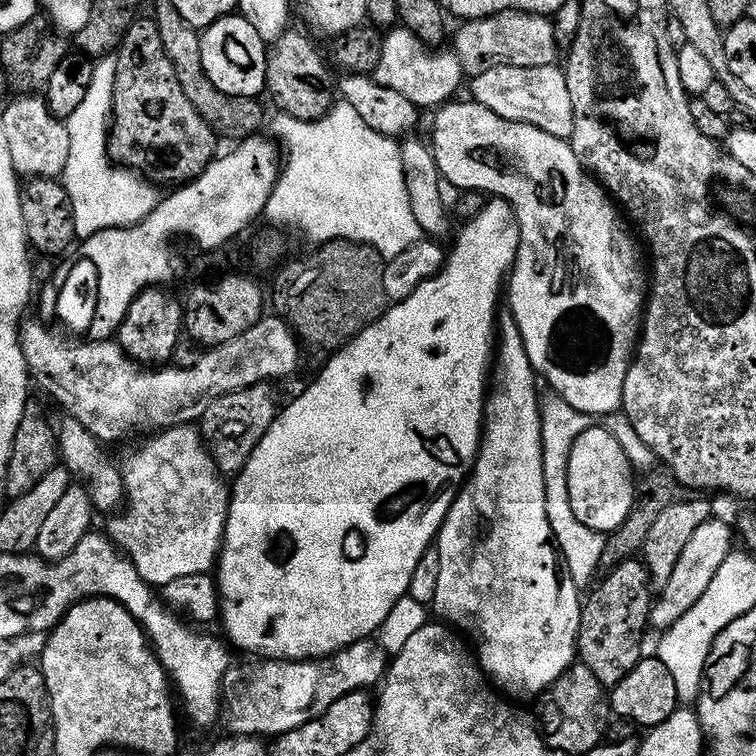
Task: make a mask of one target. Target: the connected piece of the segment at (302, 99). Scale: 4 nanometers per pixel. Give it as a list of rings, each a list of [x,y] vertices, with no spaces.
[[[285,30],[277,40],[271,45],[268,52],[268,65],[266,66],[266,85],[267,95],[272,95],[280,103],[279,107],[288,115],[296,120],[316,120],[319,116],[328,113],[329,108],[334,103],[334,76],[328,73],[328,68],[324,65],[324,60],[320,57],[320,52],[303,36],[300,32]]]

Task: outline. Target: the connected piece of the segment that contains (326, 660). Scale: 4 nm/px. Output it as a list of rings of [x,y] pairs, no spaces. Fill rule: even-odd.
[[[365,638],[319,660],[264,658],[256,663],[260,664],[244,664],[223,677],[222,696],[226,704],[228,700],[228,724],[232,727],[229,729],[238,736],[275,738],[321,716],[338,698],[371,689],[371,684],[379,685],[388,670],[390,652],[376,638]]]

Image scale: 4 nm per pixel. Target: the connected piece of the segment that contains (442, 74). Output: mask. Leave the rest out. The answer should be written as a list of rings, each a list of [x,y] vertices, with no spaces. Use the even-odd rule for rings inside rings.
[[[403,26],[393,27],[389,32],[392,33],[387,33],[382,42],[382,58],[378,58],[374,79],[390,90],[396,90],[422,110],[432,110],[451,101],[462,79],[457,53],[430,50],[429,45],[423,44],[409,28]]]

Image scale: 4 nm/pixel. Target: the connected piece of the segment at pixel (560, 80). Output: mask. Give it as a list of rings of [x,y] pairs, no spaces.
[[[555,63],[523,68],[510,64],[494,66],[484,74],[471,77],[471,99],[484,108],[489,108],[502,118],[517,120],[538,126],[546,134],[571,137],[574,114],[570,90],[563,71]]]

